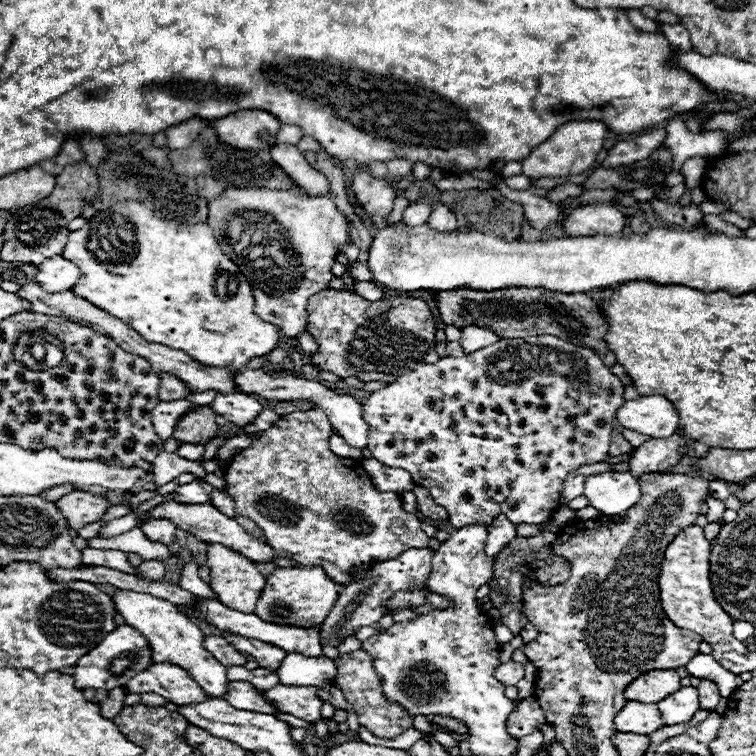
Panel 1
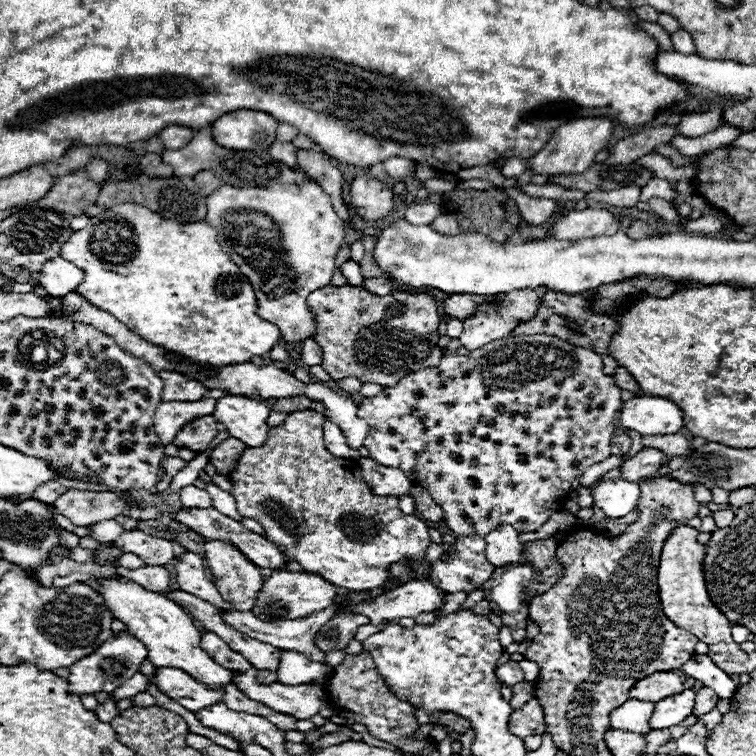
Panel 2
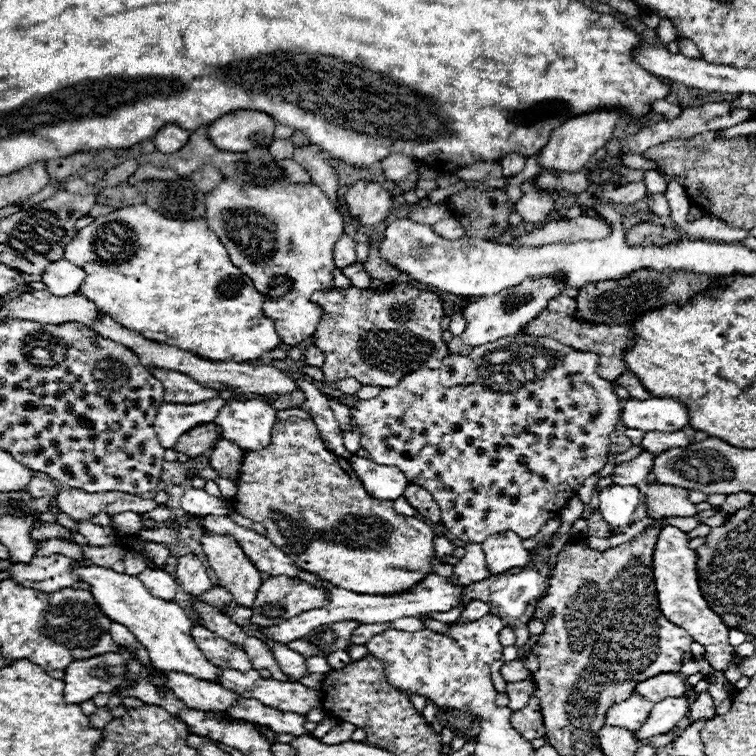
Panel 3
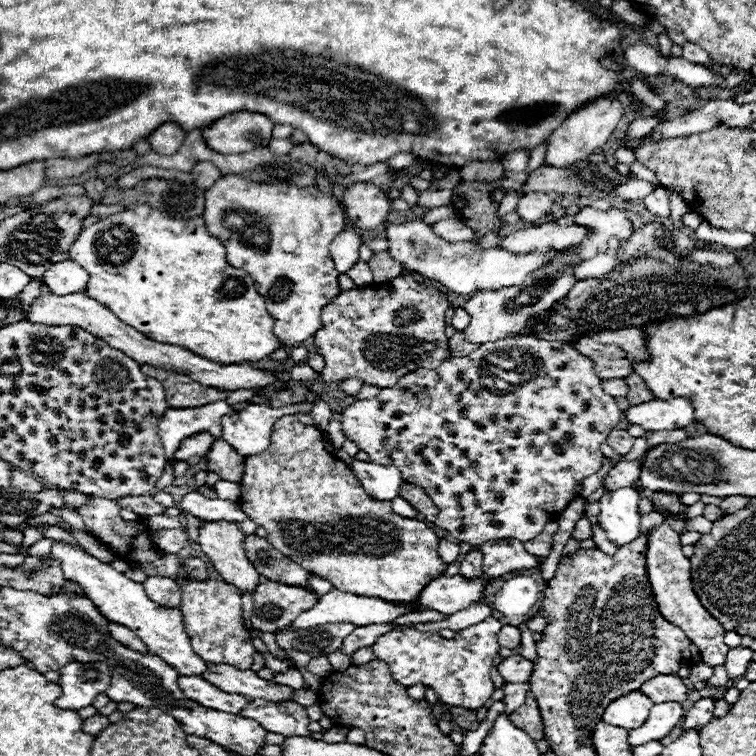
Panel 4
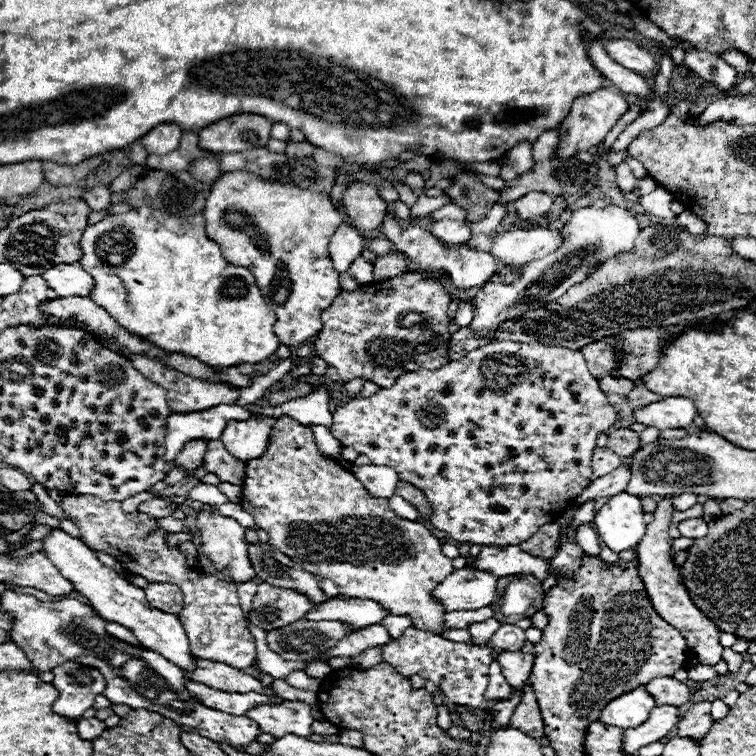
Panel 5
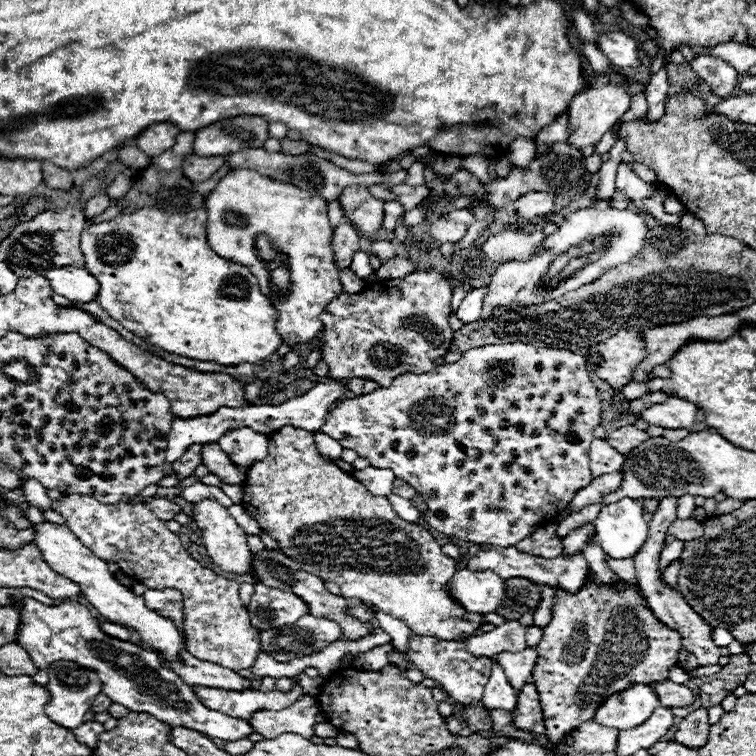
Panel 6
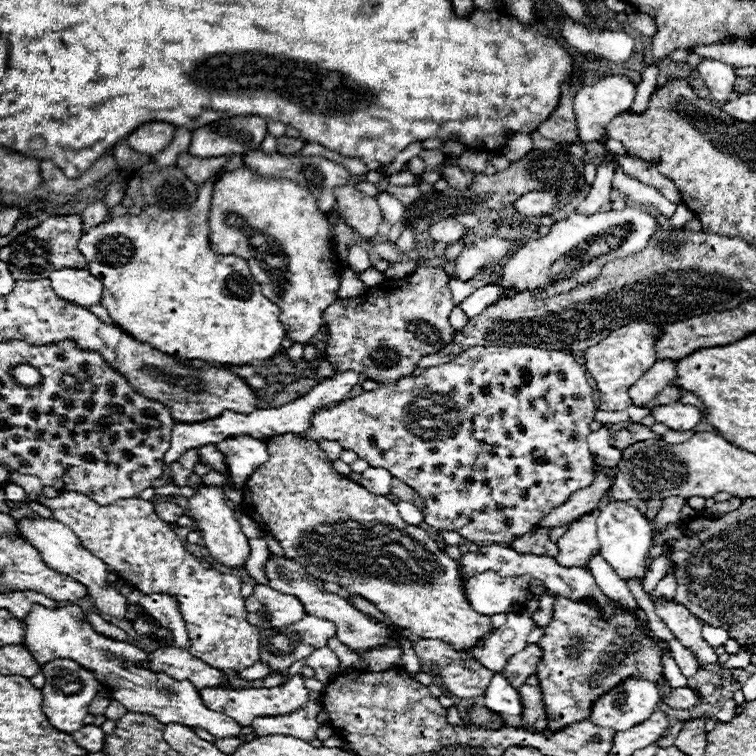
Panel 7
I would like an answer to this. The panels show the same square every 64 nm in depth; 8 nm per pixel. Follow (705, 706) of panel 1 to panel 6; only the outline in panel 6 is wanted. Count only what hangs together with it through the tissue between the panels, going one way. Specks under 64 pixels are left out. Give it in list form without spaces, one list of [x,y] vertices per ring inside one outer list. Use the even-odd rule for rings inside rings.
[[[696,710],[696,712],[690,712],[680,724],[678,724],[678,730],[676,730],[676,736],[674,740],[692,748],[692,750],[700,750],[706,740],[708,740],[708,710]]]

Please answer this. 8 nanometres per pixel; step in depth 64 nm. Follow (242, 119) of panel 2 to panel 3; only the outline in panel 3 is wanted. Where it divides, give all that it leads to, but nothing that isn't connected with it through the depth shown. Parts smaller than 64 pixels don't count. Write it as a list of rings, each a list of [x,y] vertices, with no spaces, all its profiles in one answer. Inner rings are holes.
[[[236,110],[208,126],[212,146],[224,152],[248,152],[254,148],[268,148],[274,140],[276,122],[264,112]]]

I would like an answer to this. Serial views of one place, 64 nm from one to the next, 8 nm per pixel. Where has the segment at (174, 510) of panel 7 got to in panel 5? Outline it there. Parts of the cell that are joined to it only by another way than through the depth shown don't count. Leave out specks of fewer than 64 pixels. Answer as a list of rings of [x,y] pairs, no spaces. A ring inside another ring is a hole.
[[[154,498],[154,500],[146,500],[146,502],[142,502],[142,504],[138,506],[140,512],[152,514],[152,516],[156,516],[156,518],[172,516],[172,512],[174,512],[176,508],[178,508],[178,506],[172,506],[170,502],[166,502],[166,500],[158,500],[158,498]]]

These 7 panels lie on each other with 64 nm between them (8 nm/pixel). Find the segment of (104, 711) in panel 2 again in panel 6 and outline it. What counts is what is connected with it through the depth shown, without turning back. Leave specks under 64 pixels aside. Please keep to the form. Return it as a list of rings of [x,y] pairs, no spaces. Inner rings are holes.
[[[84,722],[84,724],[80,724],[74,730],[74,736],[76,736],[76,740],[80,744],[90,746],[94,750],[98,746],[98,738],[100,738],[102,732],[104,732],[104,726],[102,724],[98,724],[98,722]]]

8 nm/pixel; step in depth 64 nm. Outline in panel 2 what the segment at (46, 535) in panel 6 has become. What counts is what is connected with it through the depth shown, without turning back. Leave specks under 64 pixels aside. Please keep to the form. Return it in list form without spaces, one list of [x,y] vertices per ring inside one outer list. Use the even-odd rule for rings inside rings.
[[[98,578],[96,584],[98,584],[96,592],[104,598],[106,608],[112,612],[114,618],[126,624],[132,636],[144,642],[148,650],[148,658],[152,660],[156,668],[164,668],[164,666],[180,668],[188,672],[192,678],[196,678],[198,682],[204,682],[206,686],[212,686],[212,688],[226,686],[230,682],[230,670],[216,664],[200,648],[200,632],[194,626],[190,614],[182,606],[178,606],[170,598],[148,592],[146,588],[142,588],[138,582],[130,578],[112,578],[112,580]]]

